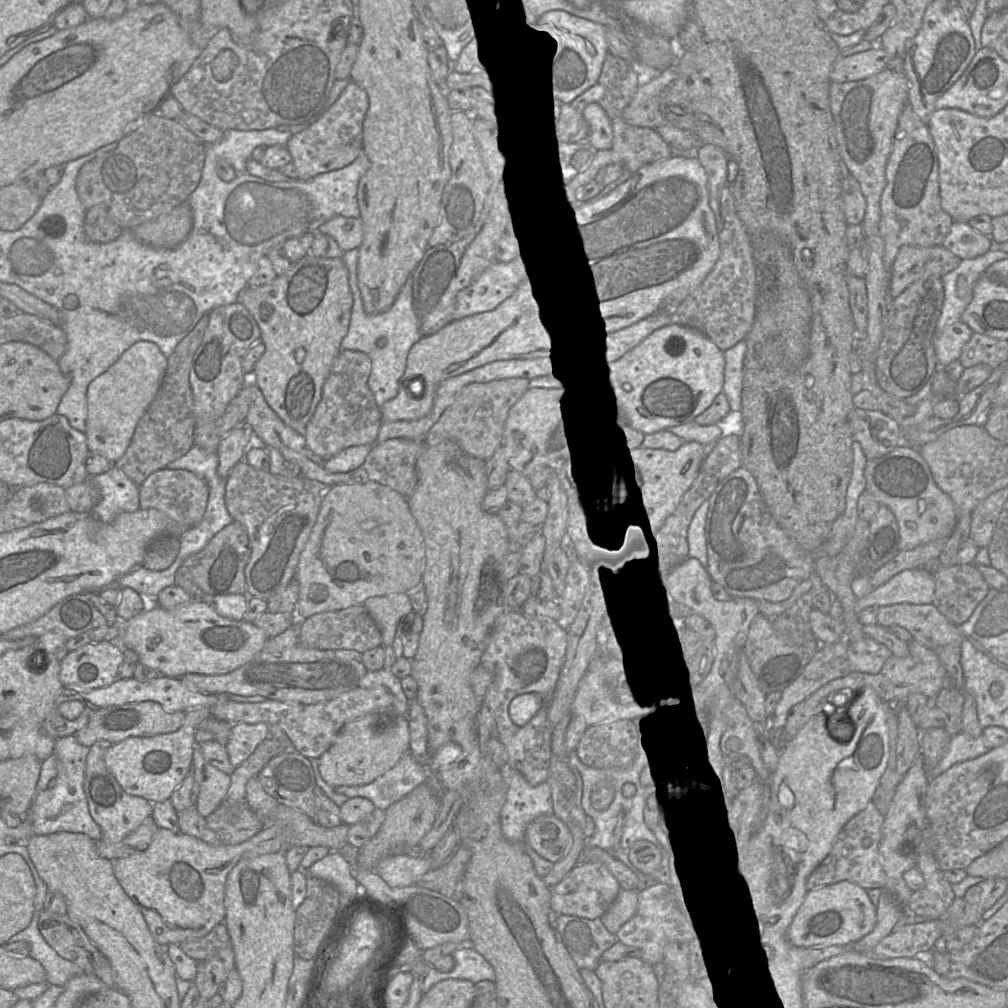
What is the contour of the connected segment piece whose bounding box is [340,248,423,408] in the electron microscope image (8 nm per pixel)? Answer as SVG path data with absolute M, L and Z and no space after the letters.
M355 248L344 252L341 257L348 270L353 306L348 331L341 341L340 349L361 351L368 355L372 363L368 386L374 395L377 406L380 408L385 402L397 395L399 381L406 369L408 353L423 335L420 331L419 319L412 306L411 274L387 311L376 315L365 312L357 281L358 255L359 249Z

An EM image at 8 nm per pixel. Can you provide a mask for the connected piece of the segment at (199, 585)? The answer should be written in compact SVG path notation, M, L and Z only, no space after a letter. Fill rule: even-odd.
M233 521L220 530L204 549L187 557L175 574L175 585L183 588L193 599L205 595L245 594L245 567L251 554L247 530Z

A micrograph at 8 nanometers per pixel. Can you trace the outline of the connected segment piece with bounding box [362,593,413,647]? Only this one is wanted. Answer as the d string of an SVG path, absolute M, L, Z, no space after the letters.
M408 593L368 598L362 604L379 627L381 646L391 646L400 619L413 611Z

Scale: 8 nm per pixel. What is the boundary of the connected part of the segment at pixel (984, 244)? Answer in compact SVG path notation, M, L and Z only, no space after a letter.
M954 222L942 246L961 259L978 257L994 247L989 236L974 230L968 222Z

